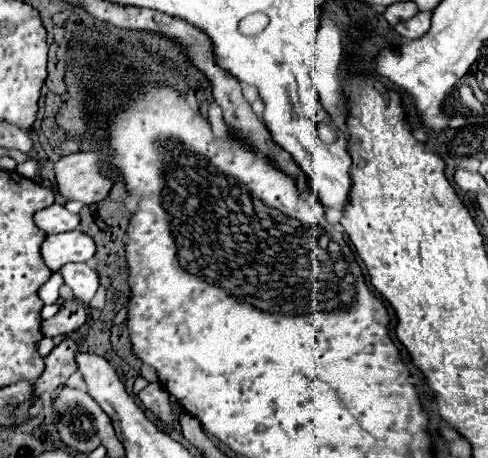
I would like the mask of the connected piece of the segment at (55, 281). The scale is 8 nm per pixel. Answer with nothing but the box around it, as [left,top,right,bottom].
[39,274,63,304]

